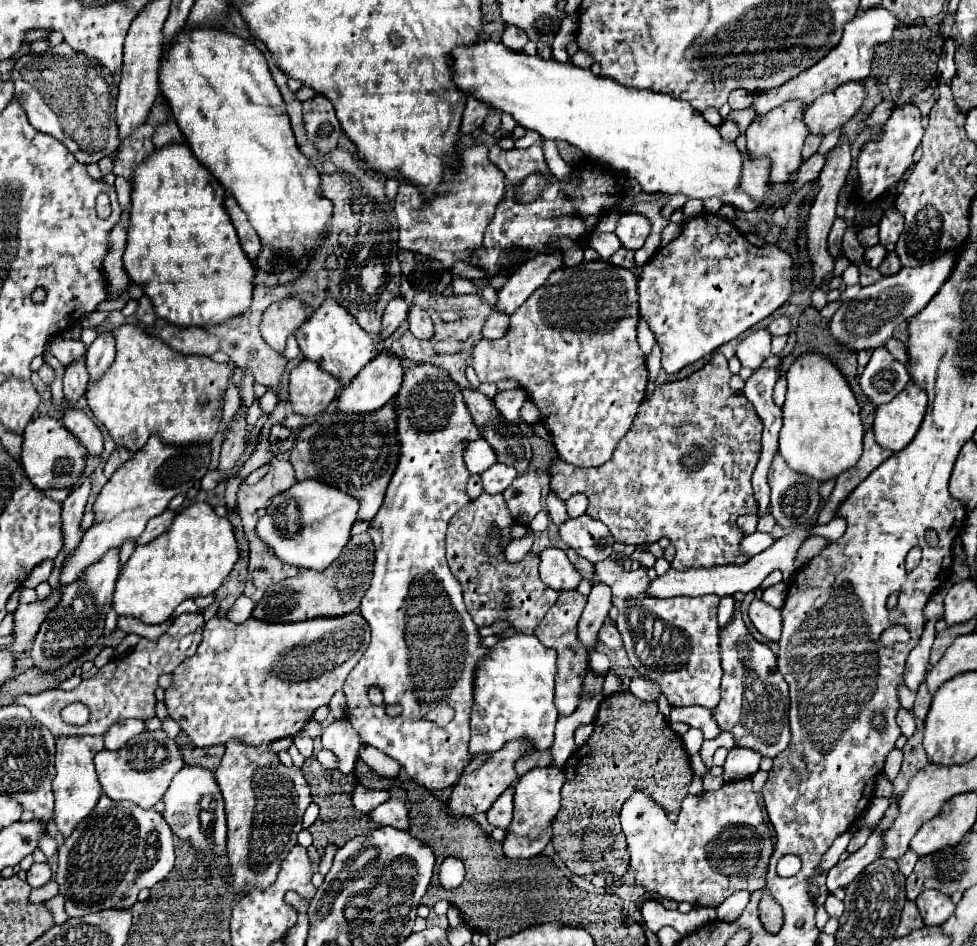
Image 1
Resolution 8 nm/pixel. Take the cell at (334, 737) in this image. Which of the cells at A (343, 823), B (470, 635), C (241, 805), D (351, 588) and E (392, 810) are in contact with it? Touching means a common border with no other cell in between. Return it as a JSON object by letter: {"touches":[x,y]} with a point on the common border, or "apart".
{"A":{"touches":[343,773]},"B":{"touches":[353,729]},"C":"apart","D":"apart","E":"apart"}

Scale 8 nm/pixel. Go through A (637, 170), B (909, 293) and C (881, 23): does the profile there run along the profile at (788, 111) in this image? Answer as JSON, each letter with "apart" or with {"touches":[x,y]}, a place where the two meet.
{"A":{"touches":[770,166]},"B":"apart","C":{"touches":[783,103]}}

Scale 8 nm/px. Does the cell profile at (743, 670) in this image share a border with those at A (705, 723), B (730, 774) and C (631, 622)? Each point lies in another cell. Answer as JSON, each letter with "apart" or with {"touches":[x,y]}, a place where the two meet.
{"A":{"touches":[716,720]},"B":{"touches":[751,749]},"C":{"touches":[721,667]}}

